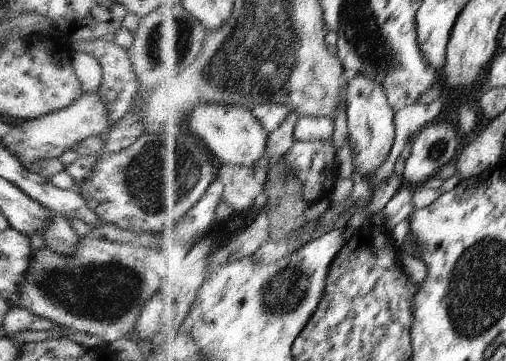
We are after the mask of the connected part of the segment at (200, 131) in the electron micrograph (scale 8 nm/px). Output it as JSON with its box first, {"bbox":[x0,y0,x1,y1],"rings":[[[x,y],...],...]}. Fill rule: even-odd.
{"bbox":[188,103,270,167],"rings":[[[207,103],[195,107],[190,117],[188,128],[203,139],[218,164],[257,167],[258,160],[266,153],[270,131],[247,107]]]}

